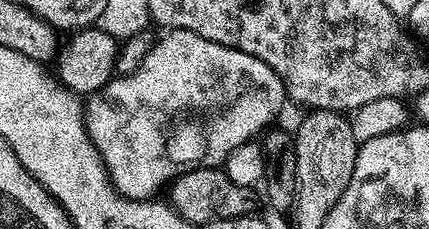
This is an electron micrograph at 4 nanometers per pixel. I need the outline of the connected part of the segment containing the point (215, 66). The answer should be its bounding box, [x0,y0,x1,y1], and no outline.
[84,28,284,200]

